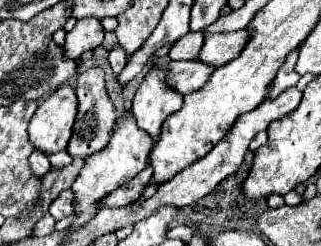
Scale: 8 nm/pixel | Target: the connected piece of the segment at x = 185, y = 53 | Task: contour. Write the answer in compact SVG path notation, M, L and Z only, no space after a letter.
M189 32L181 36L171 48L169 48L169 58L171 60L193 60L203 44L203 32Z

